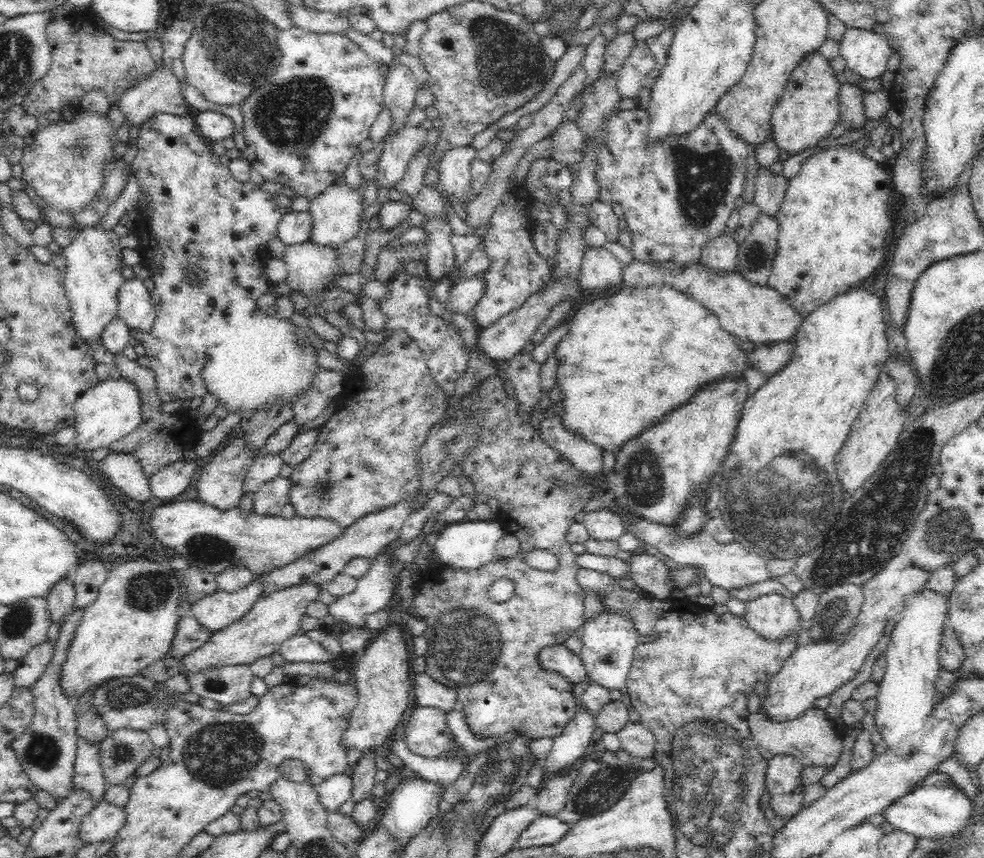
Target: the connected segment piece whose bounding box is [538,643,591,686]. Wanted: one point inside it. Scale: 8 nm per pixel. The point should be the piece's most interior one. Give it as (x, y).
(558, 658)

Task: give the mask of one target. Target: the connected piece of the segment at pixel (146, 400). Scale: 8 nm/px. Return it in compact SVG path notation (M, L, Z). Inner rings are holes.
M123 353L113 355L111 364L118 368L122 379L127 379L138 387L142 422L130 434L113 442L108 448L110 452L132 455L141 464L147 477L156 474L167 464L180 460L194 461L194 456L196 456L195 441L200 435L199 423L194 423L188 413L162 413L160 411L162 399L156 393L156 377L149 366L138 365L136 360L128 359Z

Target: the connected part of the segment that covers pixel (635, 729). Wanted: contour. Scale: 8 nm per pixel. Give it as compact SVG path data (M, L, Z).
M628 722L622 730L617 732L620 746L623 751L629 755L638 756L640 758L652 757L654 752L654 744L656 739L654 735L639 722Z

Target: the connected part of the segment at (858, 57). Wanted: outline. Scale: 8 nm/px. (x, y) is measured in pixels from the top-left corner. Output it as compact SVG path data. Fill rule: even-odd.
M848 28L840 44L840 55L846 61L846 67L864 78L867 84L871 84L872 81L887 72L887 62L893 51L890 42L878 32L856 28Z

